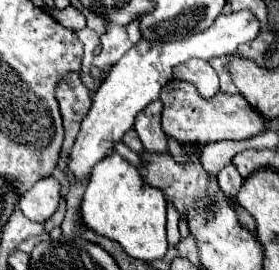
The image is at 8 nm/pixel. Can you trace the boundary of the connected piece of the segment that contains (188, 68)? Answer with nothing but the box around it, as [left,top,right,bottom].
[174,59,220,97]

